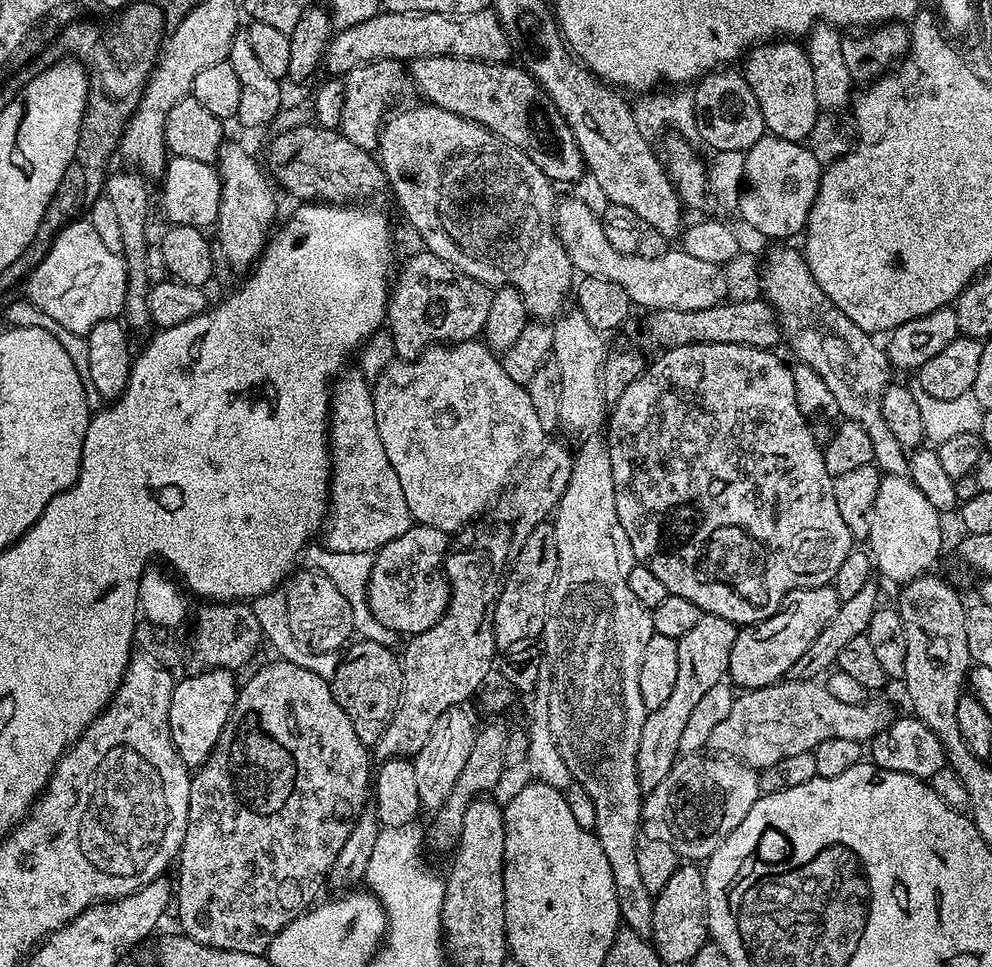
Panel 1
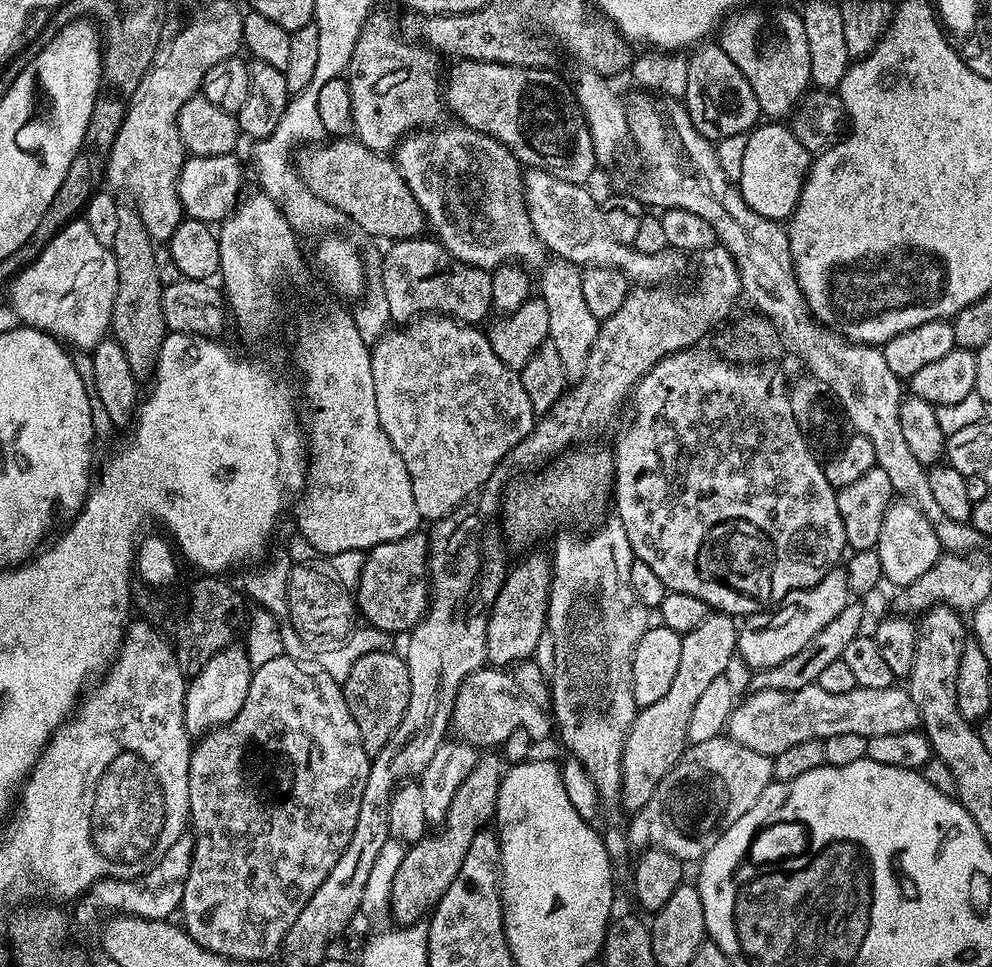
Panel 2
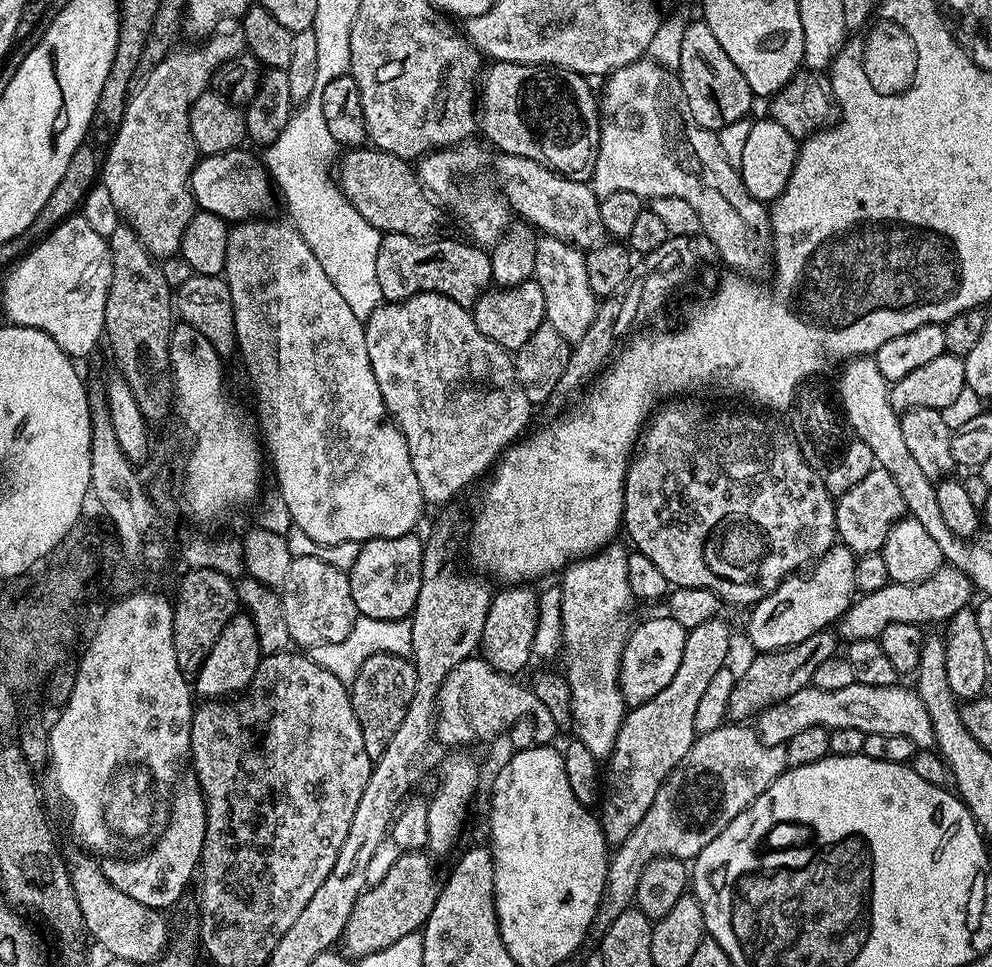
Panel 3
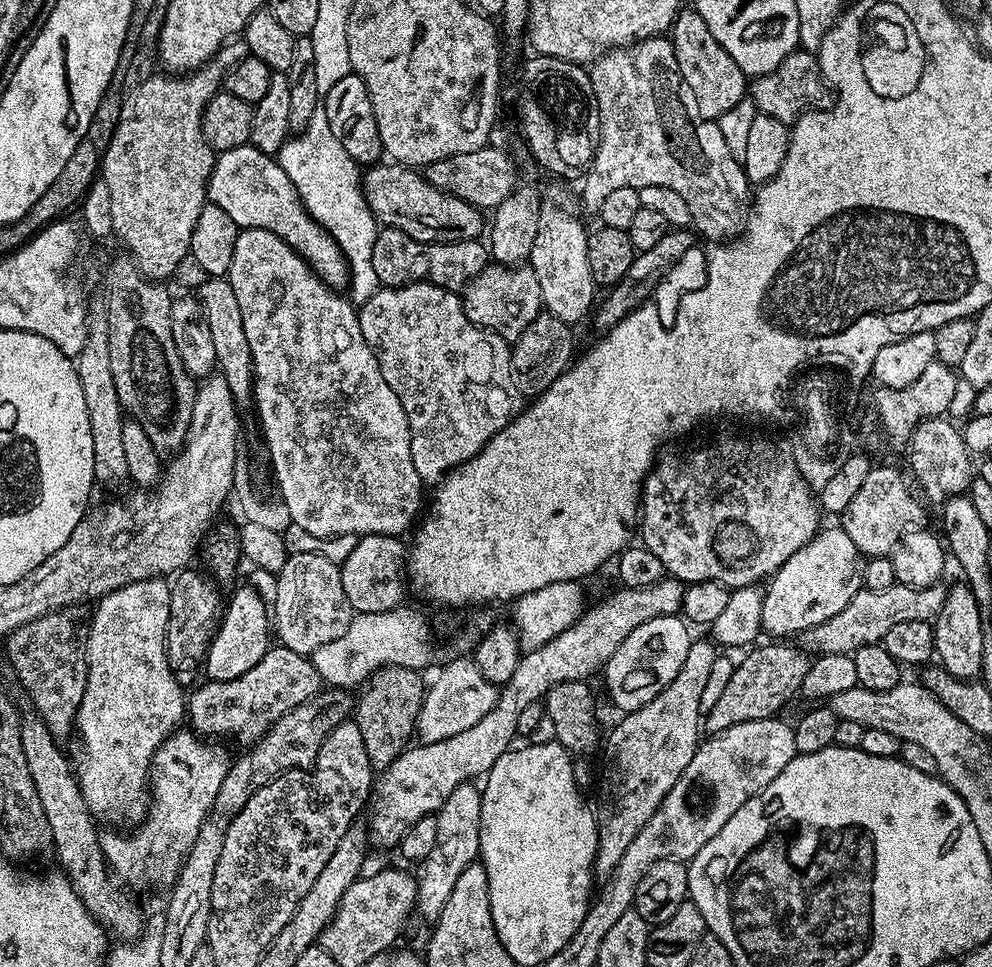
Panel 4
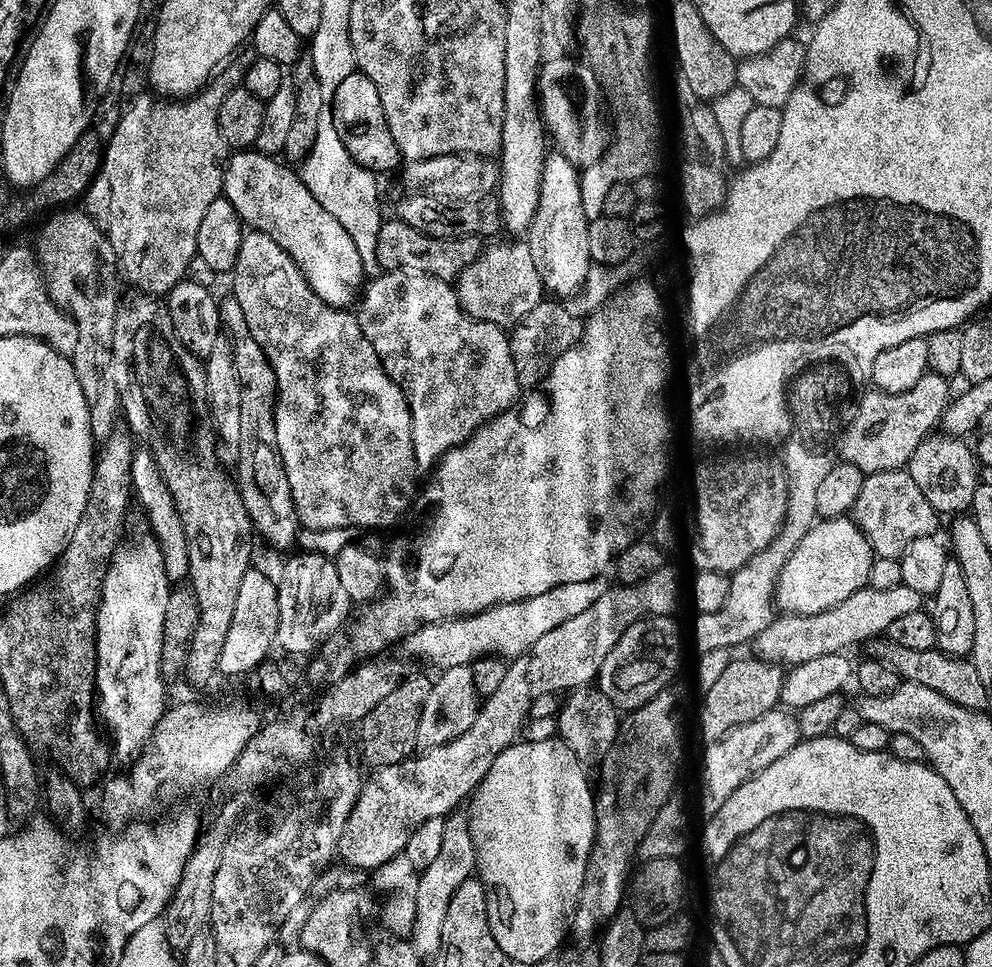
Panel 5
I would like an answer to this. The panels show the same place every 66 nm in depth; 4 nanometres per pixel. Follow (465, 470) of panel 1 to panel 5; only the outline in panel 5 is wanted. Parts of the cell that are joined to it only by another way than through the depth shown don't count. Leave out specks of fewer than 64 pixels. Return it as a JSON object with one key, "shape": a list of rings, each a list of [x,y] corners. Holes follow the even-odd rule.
{"shape":[[[381,271],[367,281],[366,287],[359,297],[358,307],[355,309],[354,315],[356,321],[362,326],[362,334],[366,334],[370,346],[374,346],[374,354],[378,354],[378,358],[382,362],[386,374],[400,387],[402,394],[406,398],[408,409],[410,410],[410,430],[412,431],[412,441],[414,442],[414,458],[416,459],[417,469],[424,470],[425,468],[425,470],[431,470],[435,468],[437,462],[450,449],[467,442],[486,421],[493,420],[501,412],[509,411],[517,403],[522,389],[514,370],[514,358],[510,354],[510,346],[508,345],[509,333],[505,329],[498,327],[497,324],[482,322],[481,320],[474,319],[470,314],[466,314],[458,302],[455,287],[449,281],[439,280],[421,272]]]}

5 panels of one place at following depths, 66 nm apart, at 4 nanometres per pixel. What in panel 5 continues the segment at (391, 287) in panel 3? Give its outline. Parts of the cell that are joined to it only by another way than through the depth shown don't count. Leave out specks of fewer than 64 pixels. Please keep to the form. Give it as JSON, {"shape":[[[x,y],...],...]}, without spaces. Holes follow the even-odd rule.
{"shape":[[[385,219],[378,230],[376,243],[376,263],[385,272],[421,272],[439,280],[455,281],[456,277],[479,258],[482,240],[478,236],[455,236],[449,240],[434,238],[424,232],[414,230],[402,219]]]}

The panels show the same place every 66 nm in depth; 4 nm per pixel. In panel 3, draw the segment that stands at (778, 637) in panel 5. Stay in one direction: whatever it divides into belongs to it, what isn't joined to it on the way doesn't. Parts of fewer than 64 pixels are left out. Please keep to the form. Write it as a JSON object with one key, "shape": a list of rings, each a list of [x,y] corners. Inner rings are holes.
{"shape":[[[941,566],[930,574],[922,582],[913,584],[889,583],[882,586],[882,590],[863,593],[859,598],[853,599],[851,606],[845,610],[838,621],[838,636],[841,641],[875,640],[879,638],[883,630],[891,623],[906,622],[919,626],[926,624],[939,625],[946,622],[961,608],[969,607],[972,594],[974,595],[973,583],[966,573],[951,566]]]}

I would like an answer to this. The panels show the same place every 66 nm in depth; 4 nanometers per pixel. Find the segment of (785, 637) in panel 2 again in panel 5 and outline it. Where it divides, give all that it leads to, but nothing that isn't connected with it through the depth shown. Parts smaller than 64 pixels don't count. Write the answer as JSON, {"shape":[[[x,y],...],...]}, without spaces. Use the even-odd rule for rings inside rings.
{"shape":[[[851,515],[839,516],[833,520],[817,519],[811,530],[802,538],[802,542],[798,542],[798,546],[794,546],[794,550],[788,555],[788,560],[782,566],[780,578],[776,583],[775,607],[781,613],[794,616],[822,614],[822,610],[830,610],[834,606],[838,606],[838,602],[846,602],[846,598],[850,598],[850,594],[868,587],[873,559],[874,553],[870,542]]]}

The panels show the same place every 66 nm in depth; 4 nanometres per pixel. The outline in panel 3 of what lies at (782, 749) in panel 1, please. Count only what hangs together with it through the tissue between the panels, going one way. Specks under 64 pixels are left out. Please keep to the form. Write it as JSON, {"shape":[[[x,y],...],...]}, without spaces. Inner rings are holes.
{"shape":[[[853,683],[840,690],[822,690],[809,686],[790,694],[790,698],[765,708],[755,717],[754,728],[764,744],[783,746],[790,738],[794,738],[794,734],[802,734],[811,728],[837,728],[862,730],[865,736],[904,735],[917,749],[931,749],[936,739],[930,714],[926,714],[926,706],[922,706],[922,698],[915,690],[900,687],[899,683],[890,686]]]}

